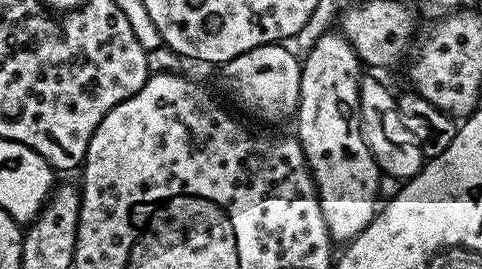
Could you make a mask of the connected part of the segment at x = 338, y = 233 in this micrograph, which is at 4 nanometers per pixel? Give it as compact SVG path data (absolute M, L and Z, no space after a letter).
M328 30L323 37L317 40L317 44L302 57L299 73L301 74L301 86L299 87L299 107L297 109L297 121L299 120L299 129L297 135L299 145L303 148L303 153L307 159L307 165L311 168L311 174L315 178L315 186L319 193L319 201L321 202L321 212L325 214L325 224L329 230L332 241L350 242L356 236L360 236L366 228L369 227L372 220L375 219L377 211L377 203L375 199L379 196L379 180L381 181L381 173L375 164L373 154L369 154L369 146L365 146L365 138L361 130L361 118L359 117L359 82L361 79L361 61L359 55L353 50L353 46L343 37L342 31Z

